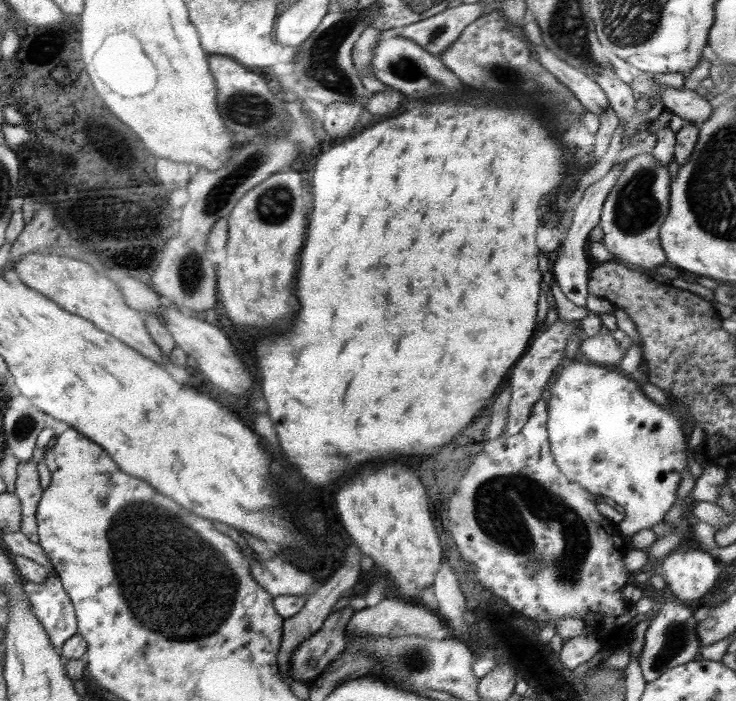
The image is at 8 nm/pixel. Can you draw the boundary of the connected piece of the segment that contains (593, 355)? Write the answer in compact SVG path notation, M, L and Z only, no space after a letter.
M599 333L592 337L582 336L579 343L579 350L594 365L614 364L615 367L618 367L620 361L624 359L625 350L609 334Z

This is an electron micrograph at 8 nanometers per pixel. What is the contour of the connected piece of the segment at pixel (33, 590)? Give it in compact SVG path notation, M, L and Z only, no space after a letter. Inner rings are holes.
M50 573L40 584L25 581L23 589L33 615L37 616L56 652L60 653L64 642L77 633L75 610L61 580Z

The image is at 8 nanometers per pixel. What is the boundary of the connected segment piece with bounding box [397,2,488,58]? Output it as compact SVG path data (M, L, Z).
M477 3L446 9L430 19L418 20L412 24L398 27L398 36L403 36L419 44L426 52L435 57L441 56L451 44L456 42L460 33L481 14L488 11L486 6Z

